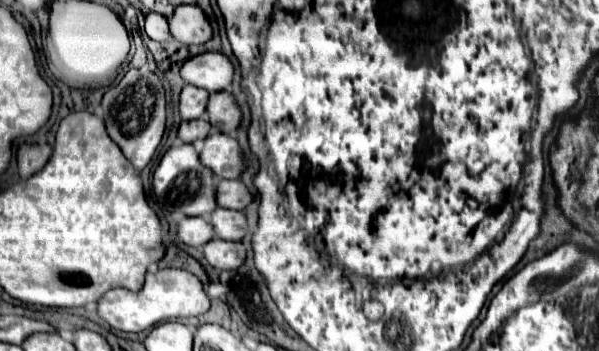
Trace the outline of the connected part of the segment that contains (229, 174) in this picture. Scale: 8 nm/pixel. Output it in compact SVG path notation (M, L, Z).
M211 132L211 136L207 136L203 142L201 160L219 178L239 180L245 172L245 158L237 140L223 132Z

